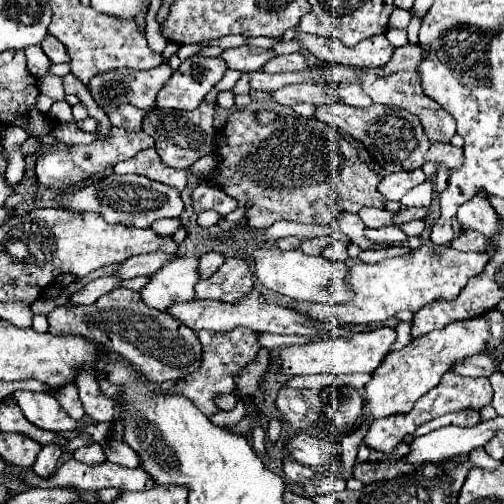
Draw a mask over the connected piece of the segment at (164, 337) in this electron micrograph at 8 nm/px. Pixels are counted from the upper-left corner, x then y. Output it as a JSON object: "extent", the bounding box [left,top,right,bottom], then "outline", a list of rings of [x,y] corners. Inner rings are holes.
{"extent":[48,287,202,383],"outline":[[[126,287],[102,295],[92,305],[60,305],[48,313],[48,323],[54,335],[68,333],[90,341],[96,339],[104,347],[126,357],[152,383],[184,379],[198,371],[202,361],[202,345],[190,327],[168,313],[150,311],[150,307],[144,307],[140,293]]]}

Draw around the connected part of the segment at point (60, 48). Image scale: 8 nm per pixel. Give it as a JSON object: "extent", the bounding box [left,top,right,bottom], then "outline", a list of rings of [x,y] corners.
{"extent":[40,35,68,63],"outline":[[[48,35],[48,39],[44,39],[40,43],[40,47],[42,47],[42,51],[48,55],[48,59],[52,63],[68,63],[68,53],[66,53],[64,45],[56,37]]]}

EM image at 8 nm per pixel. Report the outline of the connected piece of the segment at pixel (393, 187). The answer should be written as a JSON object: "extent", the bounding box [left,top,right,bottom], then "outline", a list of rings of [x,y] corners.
{"extent":[378,169,426,201],"outline":[[[416,169],[410,173],[400,173],[400,171],[388,173],[378,183],[378,193],[382,193],[382,197],[386,201],[400,201],[406,191],[410,191],[412,187],[416,187],[424,181],[426,181],[426,175],[422,169]]]}

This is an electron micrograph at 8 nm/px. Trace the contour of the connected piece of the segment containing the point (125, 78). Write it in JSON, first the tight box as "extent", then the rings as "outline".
{"extent":[86,63,172,111],"outline":[[[162,63],[154,69],[148,71],[132,71],[132,69],[116,69],[116,71],[104,71],[94,75],[86,87],[90,91],[90,95],[94,97],[96,105],[104,111],[112,111],[118,109],[120,105],[134,105],[138,109],[152,109],[154,107],[154,99],[156,99],[156,91],[160,91],[160,87],[172,77],[172,69],[168,63]]]}

